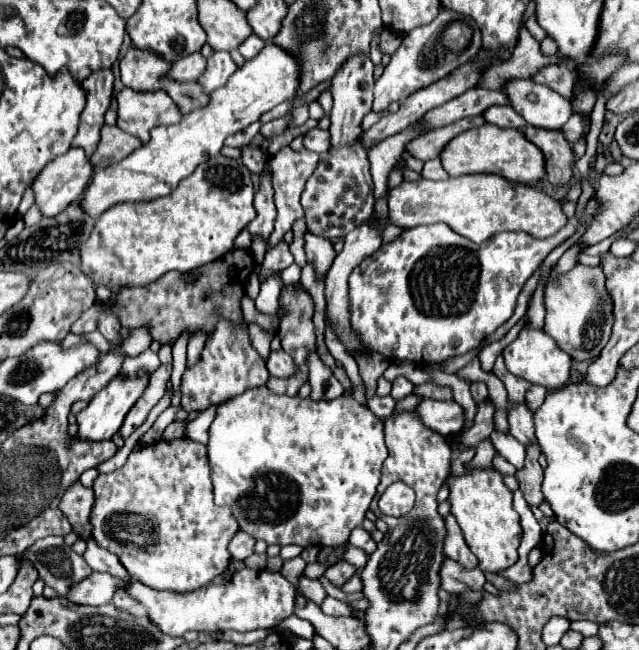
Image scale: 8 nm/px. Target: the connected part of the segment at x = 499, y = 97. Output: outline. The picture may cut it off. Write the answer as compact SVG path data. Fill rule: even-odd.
M475 87L475 89L465 91L463 95L447 101L441 107L431 109L423 119L431 127L441 127L441 125L449 125L453 121L459 121L463 117L483 115L493 105L509 105L507 95L503 91L489 91L483 87Z

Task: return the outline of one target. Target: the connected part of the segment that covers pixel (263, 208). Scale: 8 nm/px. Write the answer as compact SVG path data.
M269 165L263 167L261 187L255 193L253 207L255 207L257 215L247 225L247 229L251 231L251 235L263 235L265 241L267 241L267 237L271 235L273 223L275 223L275 217L277 217L277 209L275 209L275 203L273 203L273 183L271 183L271 169L269 169Z

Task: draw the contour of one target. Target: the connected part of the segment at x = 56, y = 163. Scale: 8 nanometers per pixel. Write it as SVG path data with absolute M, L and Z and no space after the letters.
M71 147L65 155L55 157L47 167L37 175L33 181L33 191L35 191L35 203L41 207L45 217L55 217L61 213L71 201L79 199L79 195L85 191L85 185L89 183L93 173L93 165L79 147Z

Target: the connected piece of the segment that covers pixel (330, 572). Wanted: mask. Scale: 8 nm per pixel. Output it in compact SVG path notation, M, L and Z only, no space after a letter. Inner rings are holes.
M337 561L335 565L327 567L325 577L331 579L335 585L341 587L341 585L351 577L351 575L355 575L355 571L357 571L355 565L351 565L351 563L347 563L347 561Z

